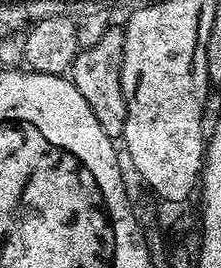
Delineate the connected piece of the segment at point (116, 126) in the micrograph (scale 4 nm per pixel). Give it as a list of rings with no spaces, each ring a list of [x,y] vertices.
[[[112,27],[93,43],[93,47],[80,49],[69,70],[69,79],[81,91],[85,103],[89,103],[89,111],[93,111],[97,123],[101,123],[101,131],[113,139],[122,138],[127,118],[127,104],[121,87],[121,67],[125,55],[125,35],[123,29]]]

